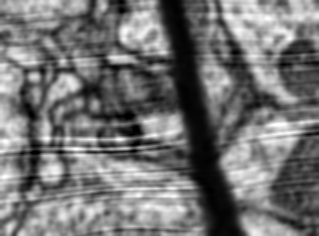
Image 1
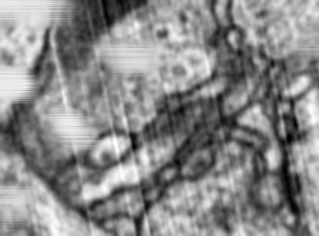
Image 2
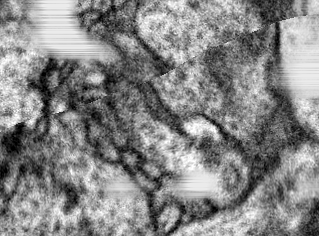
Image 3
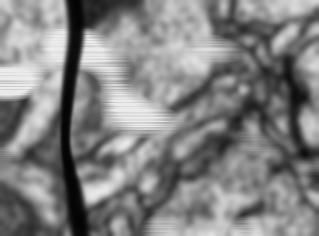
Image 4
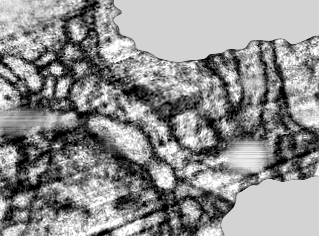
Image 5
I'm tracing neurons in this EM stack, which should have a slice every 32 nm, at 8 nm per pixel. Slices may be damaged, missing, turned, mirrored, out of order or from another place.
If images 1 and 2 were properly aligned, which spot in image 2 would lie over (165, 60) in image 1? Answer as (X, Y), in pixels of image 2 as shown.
(165, 96)

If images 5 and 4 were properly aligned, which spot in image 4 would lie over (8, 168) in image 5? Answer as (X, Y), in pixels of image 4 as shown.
(313, 138)

